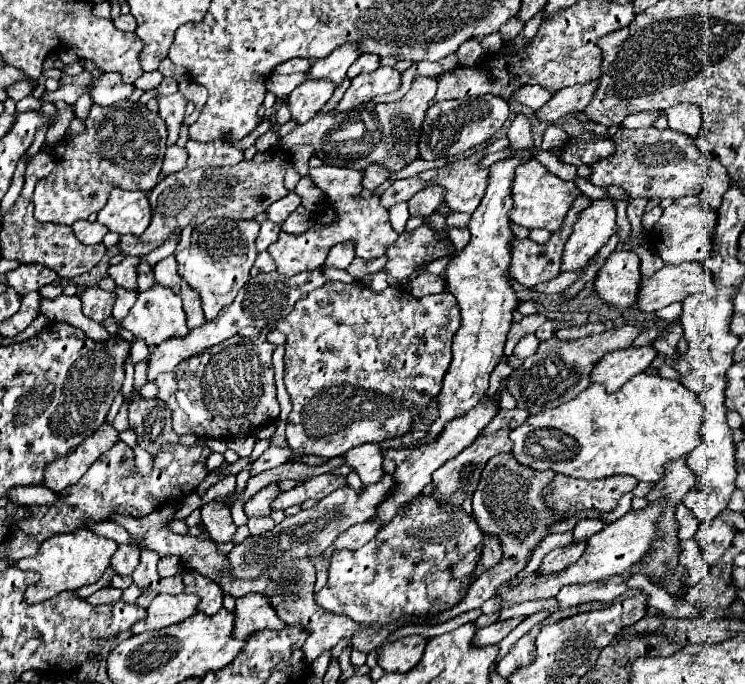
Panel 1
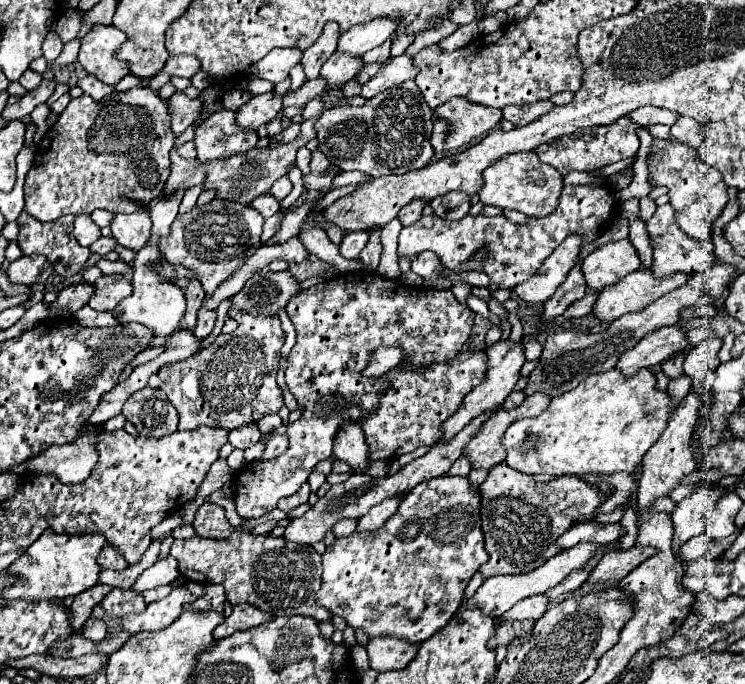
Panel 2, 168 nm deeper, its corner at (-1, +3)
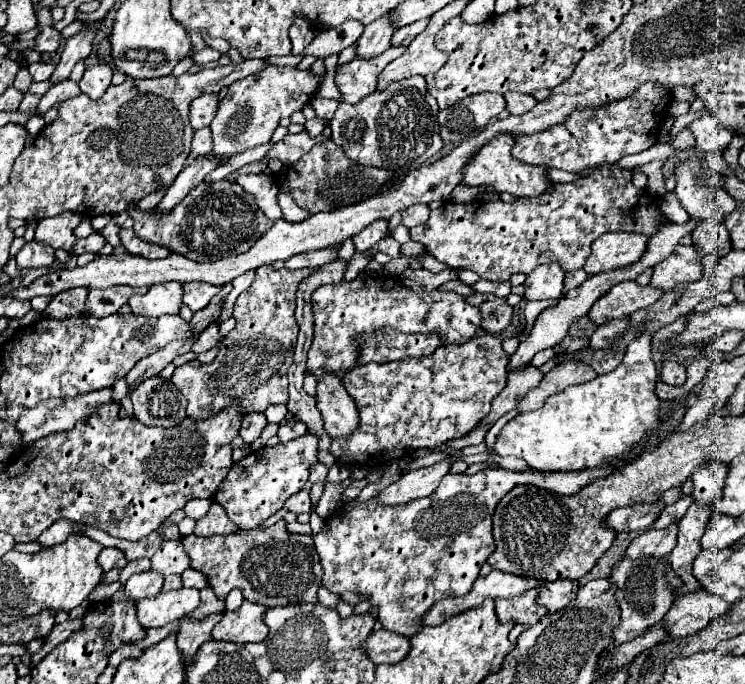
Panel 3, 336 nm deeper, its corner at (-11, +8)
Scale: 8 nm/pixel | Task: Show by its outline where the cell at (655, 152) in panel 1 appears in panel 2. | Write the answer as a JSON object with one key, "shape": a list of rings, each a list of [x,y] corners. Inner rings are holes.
{"shape":[[[656,139],[652,145],[648,155],[648,171],[654,177],[656,185],[668,187],[669,203],[675,210],[676,221],[682,231],[692,239],[712,241],[714,223],[728,203],[726,183],[722,181],[722,175],[716,169],[704,165],[698,159],[698,153],[688,145],[662,139]]]}

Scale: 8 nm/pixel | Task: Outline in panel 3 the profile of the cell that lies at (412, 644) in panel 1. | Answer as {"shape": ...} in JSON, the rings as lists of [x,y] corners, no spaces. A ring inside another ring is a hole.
{"shape":[[[382,628],[368,636],[368,640],[364,642],[364,650],[374,664],[396,664],[408,656],[410,638]]]}

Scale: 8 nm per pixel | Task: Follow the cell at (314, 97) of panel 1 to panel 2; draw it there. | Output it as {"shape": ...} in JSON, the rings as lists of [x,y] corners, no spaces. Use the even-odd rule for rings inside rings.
{"shape":[[[334,53],[324,65],[320,75],[328,79],[328,83],[342,83],[342,81],[350,81],[360,69],[362,69],[364,61],[362,55],[350,55],[350,53]]]}

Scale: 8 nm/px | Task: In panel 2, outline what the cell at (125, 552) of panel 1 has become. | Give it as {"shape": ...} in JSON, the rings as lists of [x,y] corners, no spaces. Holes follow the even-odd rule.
{"shape":[[[106,545],[106,547],[100,551],[96,563],[98,563],[102,569],[116,569],[116,571],[128,567],[126,559],[124,559],[116,549],[110,549],[110,545]]]}

